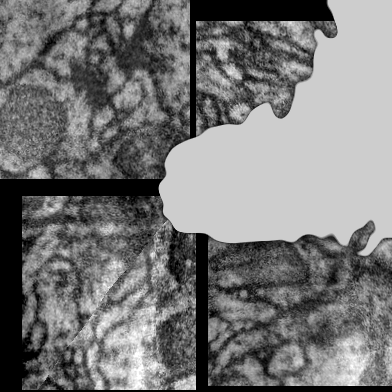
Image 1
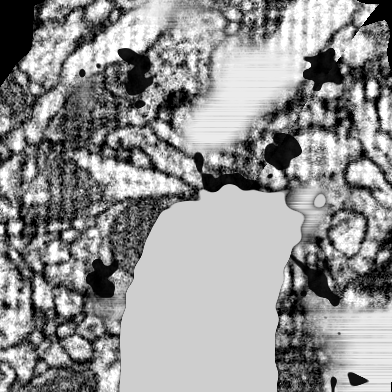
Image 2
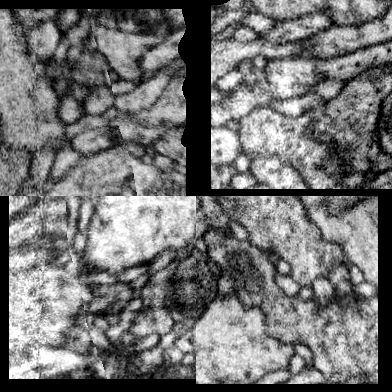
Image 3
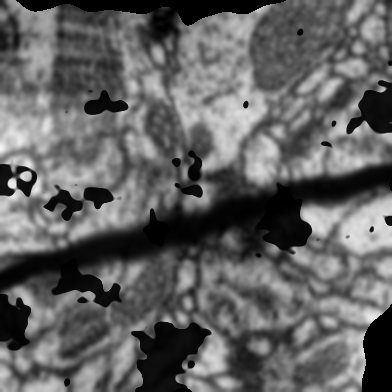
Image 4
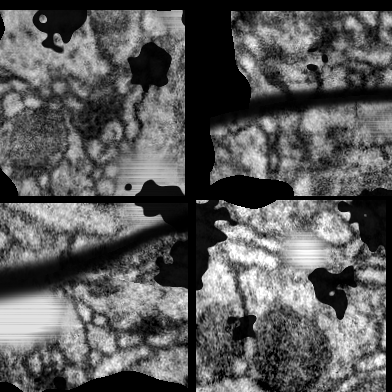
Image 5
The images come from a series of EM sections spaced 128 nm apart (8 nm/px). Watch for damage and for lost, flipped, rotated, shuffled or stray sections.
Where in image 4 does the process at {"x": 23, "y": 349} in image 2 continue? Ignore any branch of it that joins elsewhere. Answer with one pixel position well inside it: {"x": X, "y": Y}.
{"x": 331, "y": 88}

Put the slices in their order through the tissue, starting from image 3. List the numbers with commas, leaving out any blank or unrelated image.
3, 5, 2, 1, 4

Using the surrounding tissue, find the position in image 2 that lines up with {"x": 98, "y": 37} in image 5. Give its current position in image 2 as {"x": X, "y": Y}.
{"x": 309, "y": 387}

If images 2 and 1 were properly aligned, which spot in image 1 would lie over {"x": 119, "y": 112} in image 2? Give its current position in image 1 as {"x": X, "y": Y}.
{"x": 279, "y": 88}

